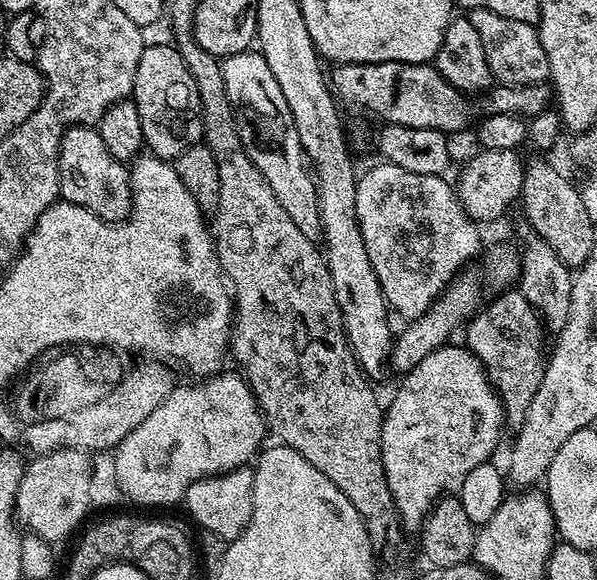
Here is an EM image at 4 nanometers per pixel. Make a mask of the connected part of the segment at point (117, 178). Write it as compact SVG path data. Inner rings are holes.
M76 124L73 128L63 131L63 137L59 143L59 194L70 204L79 204L82 208L88 208L97 218L107 220L110 224L118 224L120 220L126 220L131 214L131 174L128 165L124 161L113 158L105 142L101 142L101 134L98 127L86 124Z

